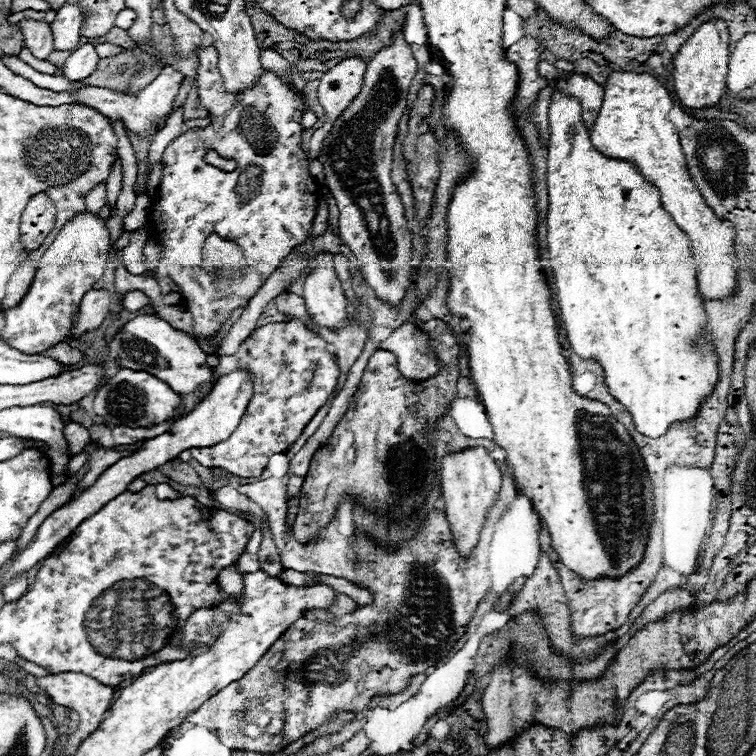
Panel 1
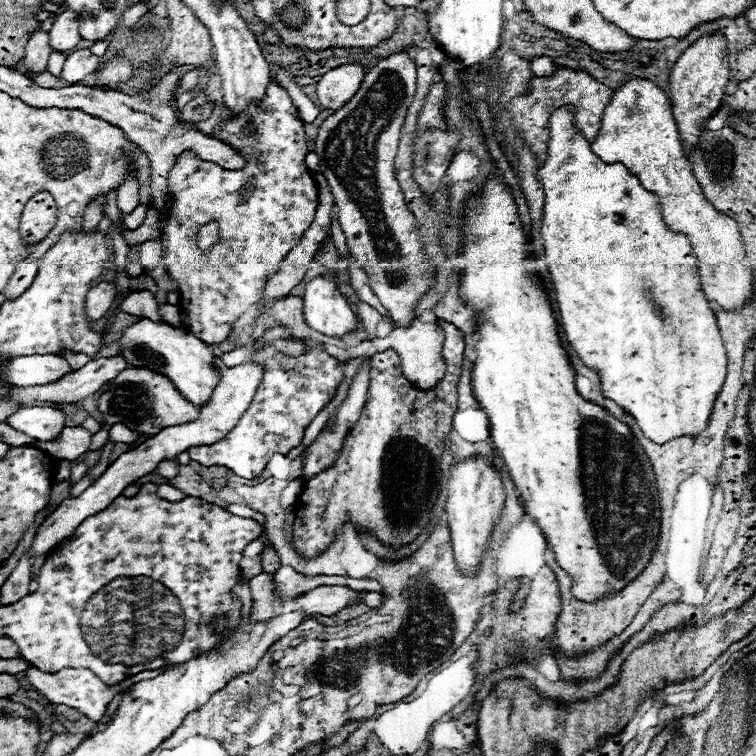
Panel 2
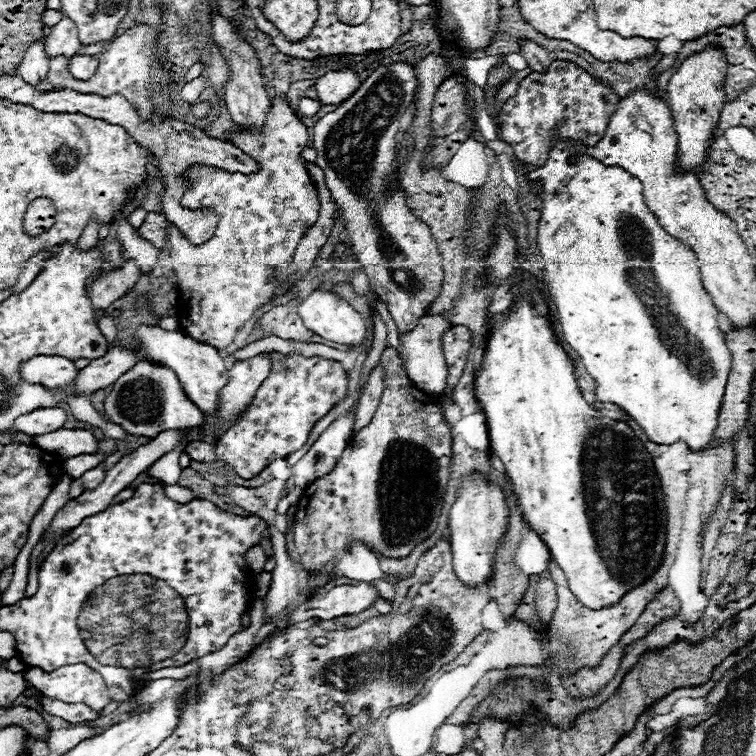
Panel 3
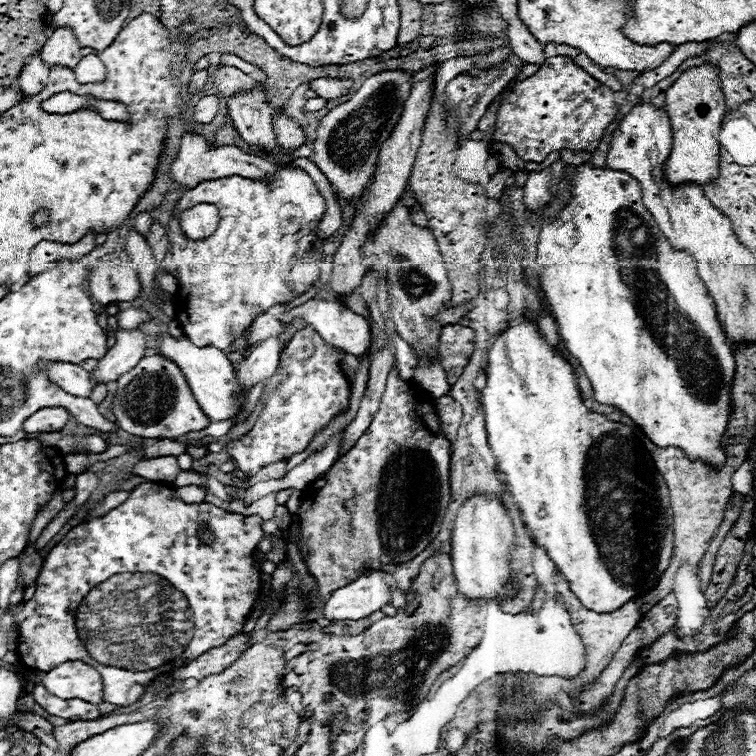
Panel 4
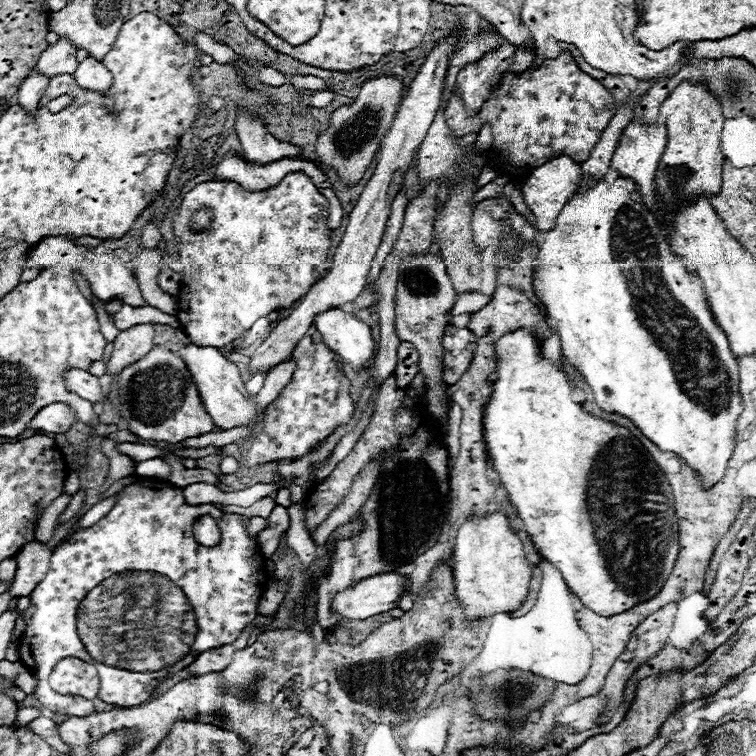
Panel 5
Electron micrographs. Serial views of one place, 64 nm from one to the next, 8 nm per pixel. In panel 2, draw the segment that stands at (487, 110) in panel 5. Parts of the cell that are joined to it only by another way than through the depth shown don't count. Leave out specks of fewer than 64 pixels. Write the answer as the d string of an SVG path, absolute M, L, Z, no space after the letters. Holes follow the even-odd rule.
M556 66L552 76L534 76L530 80L530 92L516 96L508 102L506 110L512 116L514 130L518 136L528 144L528 148L536 154L536 162L544 164L546 160L546 146L548 146L548 130L550 130L550 114L560 106L574 106L574 126L584 134L584 138L592 144L600 132L602 116L606 106L612 100L612 90L588 76L582 70L572 70L566 66Z

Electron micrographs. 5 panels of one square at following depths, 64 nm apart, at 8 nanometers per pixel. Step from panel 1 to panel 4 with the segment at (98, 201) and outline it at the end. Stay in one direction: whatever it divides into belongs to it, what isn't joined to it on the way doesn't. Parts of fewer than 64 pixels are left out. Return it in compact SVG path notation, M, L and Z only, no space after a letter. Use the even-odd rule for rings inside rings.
M86 234L82 240L78 240L76 244L62 244L62 242L50 242L50 240L42 240L28 258L28 272L30 276L36 276L40 272L44 272L46 268L50 268L56 262L76 262L80 258L84 258L88 252L94 250L94 234Z

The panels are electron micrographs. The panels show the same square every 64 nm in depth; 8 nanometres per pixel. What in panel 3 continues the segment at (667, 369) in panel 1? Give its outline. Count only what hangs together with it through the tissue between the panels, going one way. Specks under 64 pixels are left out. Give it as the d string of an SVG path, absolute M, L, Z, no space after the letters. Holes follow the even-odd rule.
M556 142L546 164L534 172L530 172L532 180L542 178L544 182L544 194L542 194L542 220L538 226L538 248L540 248L540 260L542 260L542 272L544 272L544 282L548 286L548 294L556 304L556 316L558 316L558 326L562 332L562 338L570 344L570 348L578 354L582 360L586 372L594 378L596 382L596 400L598 402L612 402L620 406L628 416L632 416L638 426L644 430L644 434L656 442L656 444L674 444L674 442L684 442L690 450L702 450L714 440L714 430L718 428L718 416L720 416L720 406L728 382L728 374L732 368L732 354L726 346L724 334L718 326L718 310L708 296L708 292L702 286L700 272L698 272L698 262L690 248L686 244L680 244L678 240L672 240L668 236L656 216L646 208L644 204L644 194L642 194L642 184L638 178L628 174L620 166L604 166L596 158L590 156L580 156L576 162L570 160L572 154L582 154L586 146L574 146L572 142Z

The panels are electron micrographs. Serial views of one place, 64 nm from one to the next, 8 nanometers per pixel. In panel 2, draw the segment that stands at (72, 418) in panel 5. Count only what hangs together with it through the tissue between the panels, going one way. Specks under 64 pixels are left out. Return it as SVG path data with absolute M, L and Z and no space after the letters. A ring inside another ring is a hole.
M28 406L8 418L8 426L36 440L52 440L64 428L66 414L52 406Z

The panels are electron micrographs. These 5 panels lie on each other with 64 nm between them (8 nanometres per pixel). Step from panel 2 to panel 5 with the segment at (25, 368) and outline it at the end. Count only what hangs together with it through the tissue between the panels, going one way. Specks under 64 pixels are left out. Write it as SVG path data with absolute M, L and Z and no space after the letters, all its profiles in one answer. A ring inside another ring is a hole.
M80 370L68 372L66 374L66 384L68 384L68 388L72 388L72 392L76 392L80 398L84 398L92 404L98 402L98 400L104 400L98 378L88 374L88 372L80 372Z

